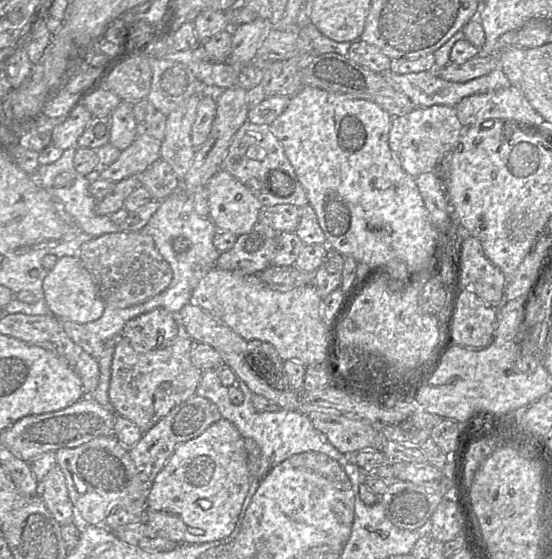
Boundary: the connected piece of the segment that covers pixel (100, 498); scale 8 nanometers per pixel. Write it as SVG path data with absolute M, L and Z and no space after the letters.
M99 436L79 447L61 448L56 451L57 464L64 473L69 497L88 525L104 526L105 519L118 501L149 487L140 481L129 449L124 447L116 436Z

